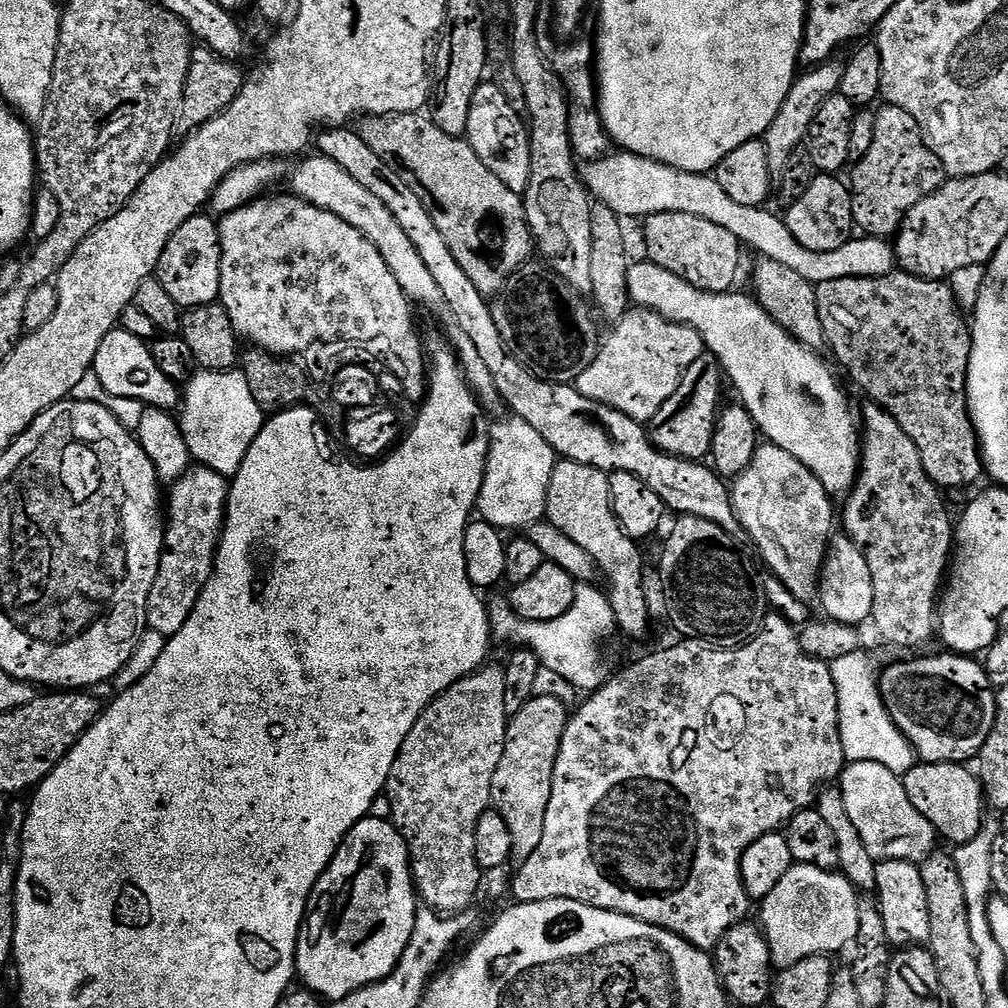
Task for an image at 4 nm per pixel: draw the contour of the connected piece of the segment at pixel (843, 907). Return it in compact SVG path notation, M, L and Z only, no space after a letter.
M793 863L792 868L782 874L782 882L778 882L778 886L774 886L774 890L770 890L770 894L763 897L761 904L764 905L760 908L758 924L768 943L773 965L777 969L789 968L802 962L802 958L833 954L832 952L842 951L844 947L847 949L858 934L860 902L858 889L839 871Z

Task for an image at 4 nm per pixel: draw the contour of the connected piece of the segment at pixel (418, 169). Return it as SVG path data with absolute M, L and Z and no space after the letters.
M407 112L401 116L368 116L359 124L362 142L422 198L422 206L434 218L434 226L446 238L446 246L458 258L466 278L478 286L485 298L495 298L508 279L534 256L534 241L521 193L510 190L474 154L467 139L442 134L427 115Z

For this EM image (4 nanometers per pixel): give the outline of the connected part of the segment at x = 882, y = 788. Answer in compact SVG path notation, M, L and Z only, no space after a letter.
M851 762L841 772L838 787L850 822L854 822L866 850L876 861L908 860L920 864L932 855L938 843L935 830L906 798L903 779L886 770L886 766L878 766L878 762Z

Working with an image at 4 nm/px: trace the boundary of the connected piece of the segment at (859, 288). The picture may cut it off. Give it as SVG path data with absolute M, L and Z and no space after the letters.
M894 270L890 275L878 278L834 278L834 282L822 282L816 285L816 305L818 318L822 318L827 351L830 350L836 355L837 362L848 371L849 378L868 395L867 399L890 413L894 422L898 422L898 426L902 426L902 430L910 434L914 446L918 446L918 454L922 454L922 466L928 477L936 483L936 487L941 490L971 489L971 484L984 472L980 441L976 438L976 428L972 425L972 416L968 412L968 367L972 349L972 329L965 313L956 302L951 283L943 280L924 280L903 270Z

